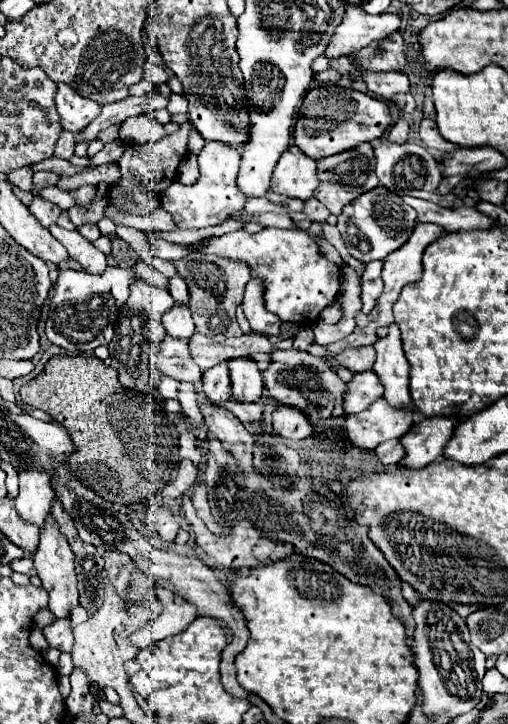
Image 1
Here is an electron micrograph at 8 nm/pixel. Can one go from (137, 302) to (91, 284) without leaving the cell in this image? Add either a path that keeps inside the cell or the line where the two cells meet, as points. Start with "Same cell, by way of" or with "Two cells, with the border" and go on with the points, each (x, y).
Two cells, with the border (108, 346), (108, 343), (110, 343), (114, 336), (118, 315), (123, 309), (124, 303), (128, 300), (129, 286), (132, 284), (133, 278), (137, 277)

